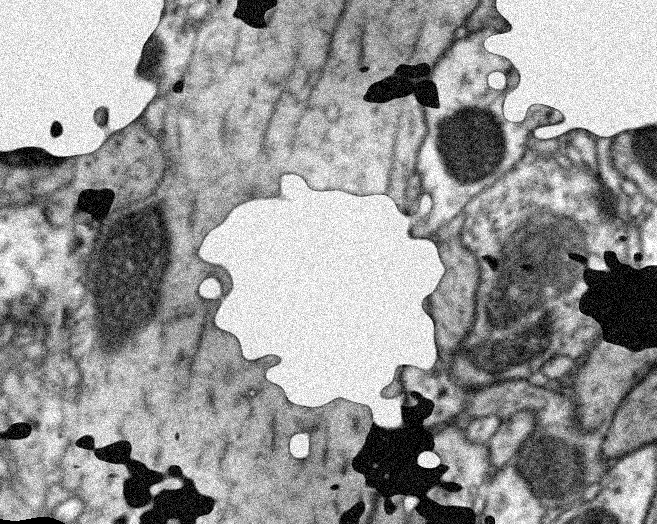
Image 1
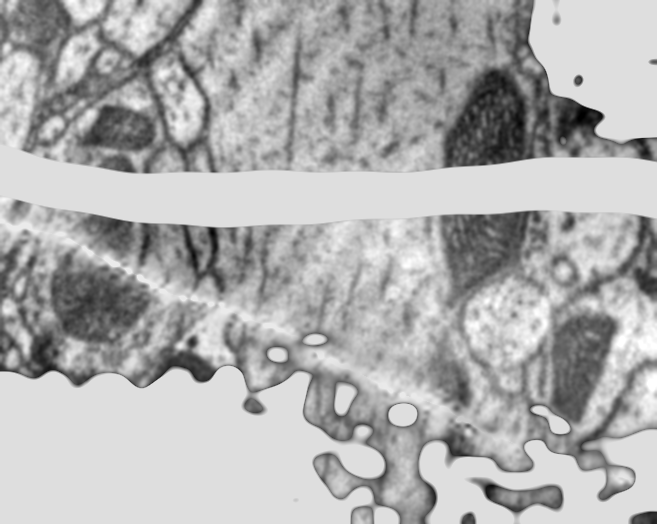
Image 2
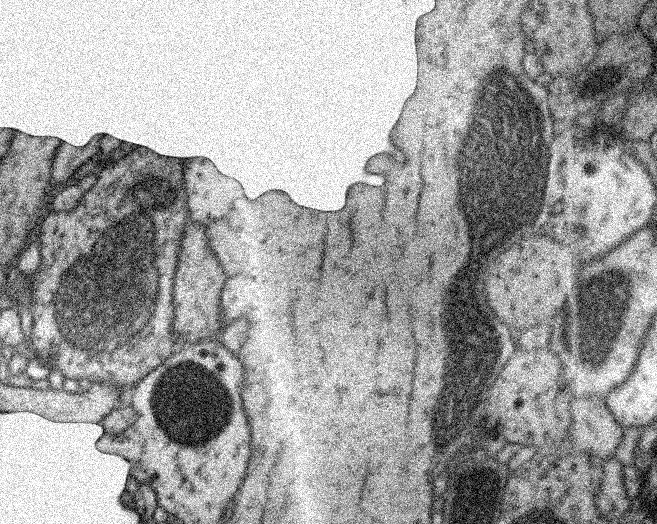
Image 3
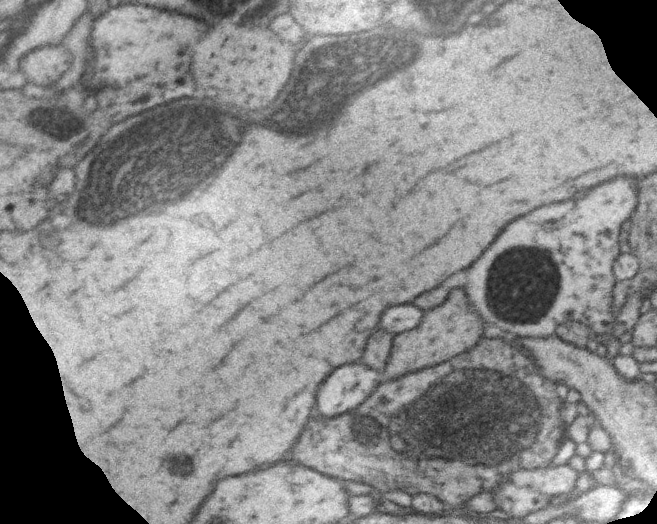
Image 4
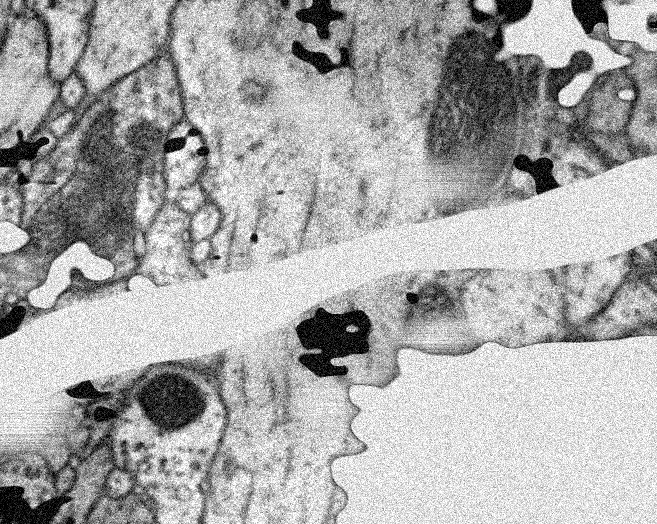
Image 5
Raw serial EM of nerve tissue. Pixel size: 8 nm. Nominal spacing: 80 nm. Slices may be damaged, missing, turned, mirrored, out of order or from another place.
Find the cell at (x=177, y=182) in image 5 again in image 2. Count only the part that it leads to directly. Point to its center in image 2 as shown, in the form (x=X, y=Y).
(x=184, y=107)

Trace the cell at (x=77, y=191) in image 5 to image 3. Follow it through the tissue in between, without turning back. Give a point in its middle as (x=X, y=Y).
(x=103, y=307)

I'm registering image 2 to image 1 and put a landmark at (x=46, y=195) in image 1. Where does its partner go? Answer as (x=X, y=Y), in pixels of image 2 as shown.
(x=576, y=289)

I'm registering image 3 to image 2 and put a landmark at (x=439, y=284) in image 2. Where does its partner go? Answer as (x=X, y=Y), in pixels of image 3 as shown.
(x=460, y=259)

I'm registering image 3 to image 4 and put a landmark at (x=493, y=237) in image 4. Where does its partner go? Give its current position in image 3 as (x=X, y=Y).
(x=248, y=411)

